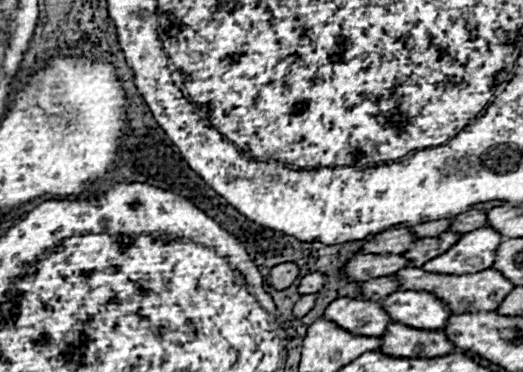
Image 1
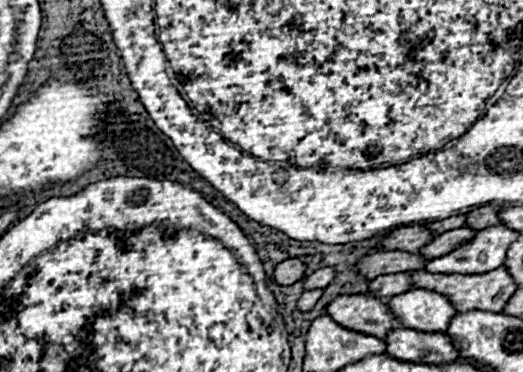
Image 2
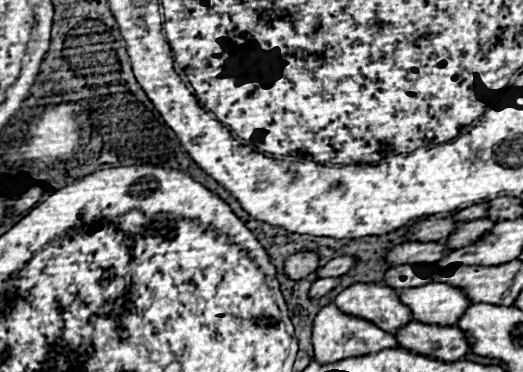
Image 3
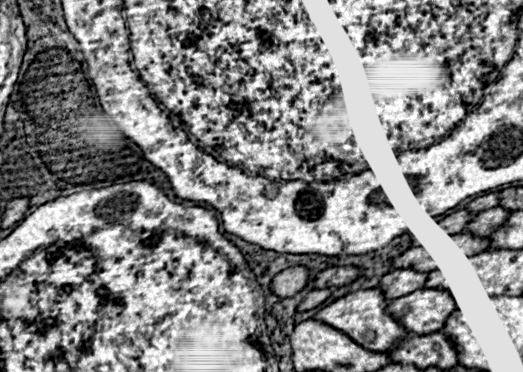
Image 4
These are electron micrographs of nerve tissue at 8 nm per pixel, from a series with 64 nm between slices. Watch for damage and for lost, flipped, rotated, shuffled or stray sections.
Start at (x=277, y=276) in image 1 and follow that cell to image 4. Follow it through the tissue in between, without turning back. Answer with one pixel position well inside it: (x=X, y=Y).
(x=288, y=282)

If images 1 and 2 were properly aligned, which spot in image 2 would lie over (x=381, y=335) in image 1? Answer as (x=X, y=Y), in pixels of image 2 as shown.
(x=382, y=339)

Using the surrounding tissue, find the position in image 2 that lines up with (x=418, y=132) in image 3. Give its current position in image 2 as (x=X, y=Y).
(x=409, y=139)

